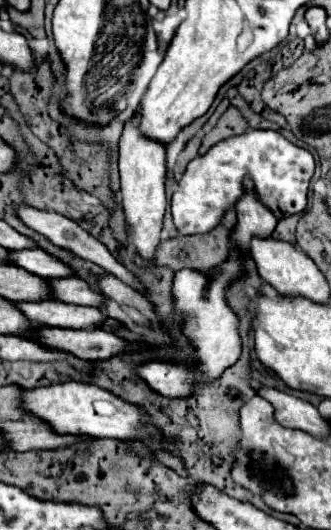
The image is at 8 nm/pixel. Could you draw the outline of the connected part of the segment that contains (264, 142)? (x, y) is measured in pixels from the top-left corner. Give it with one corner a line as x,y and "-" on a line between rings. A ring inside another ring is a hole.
248,130
244,134
230,136
214,144
204,156
198,156
188,164
182,180
178,182
180,188
172,196
170,204
172,204
172,216
178,228
178,234
202,234
216,228
220,220
224,218
224,214
232,210
236,202
246,194
246,186
244,186
246,174
254,182
256,198
280,220
280,216
292,216
292,214
304,212
308,204
308,186
314,174
314,156
306,148
292,144
288,138
284,138
276,130

